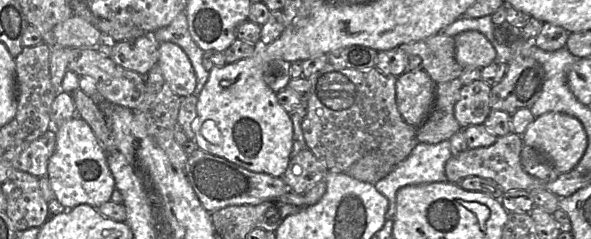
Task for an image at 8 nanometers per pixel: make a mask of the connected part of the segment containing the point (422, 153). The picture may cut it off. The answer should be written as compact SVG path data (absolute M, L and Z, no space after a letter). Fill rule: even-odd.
M450 139L436 144L419 143L389 175L374 184L389 202L386 220L394 220L397 192L408 185L446 182L445 165L452 157Z

